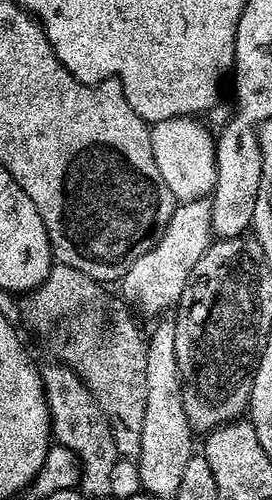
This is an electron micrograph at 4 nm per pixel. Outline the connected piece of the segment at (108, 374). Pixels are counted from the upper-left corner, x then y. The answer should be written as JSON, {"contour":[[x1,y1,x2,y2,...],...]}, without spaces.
{"contour":[[58,263,57,265,50,268,50,277,45,279,39,287,34,288,33,291,29,292,21,300,21,322,30,326,40,338,46,339,48,346,54,350,53,358,61,361,70,367,82,378,84,385,92,393,92,397,96,397,96,401,100,405,100,409,104,413,104,417,108,417,108,425,112,429,112,437,116,441,116,449,118,450,119,456,123,459,137,460,138,454,140,453,140,436,142,426,144,426,144,409,148,402,148,357,146,356,146,339,133,327,130,323,122,323,118,327,118,331,106,331,106,299,102,296,103,284,96,279,88,278,84,273,80,273,80,269,72,269,68,265]]}

